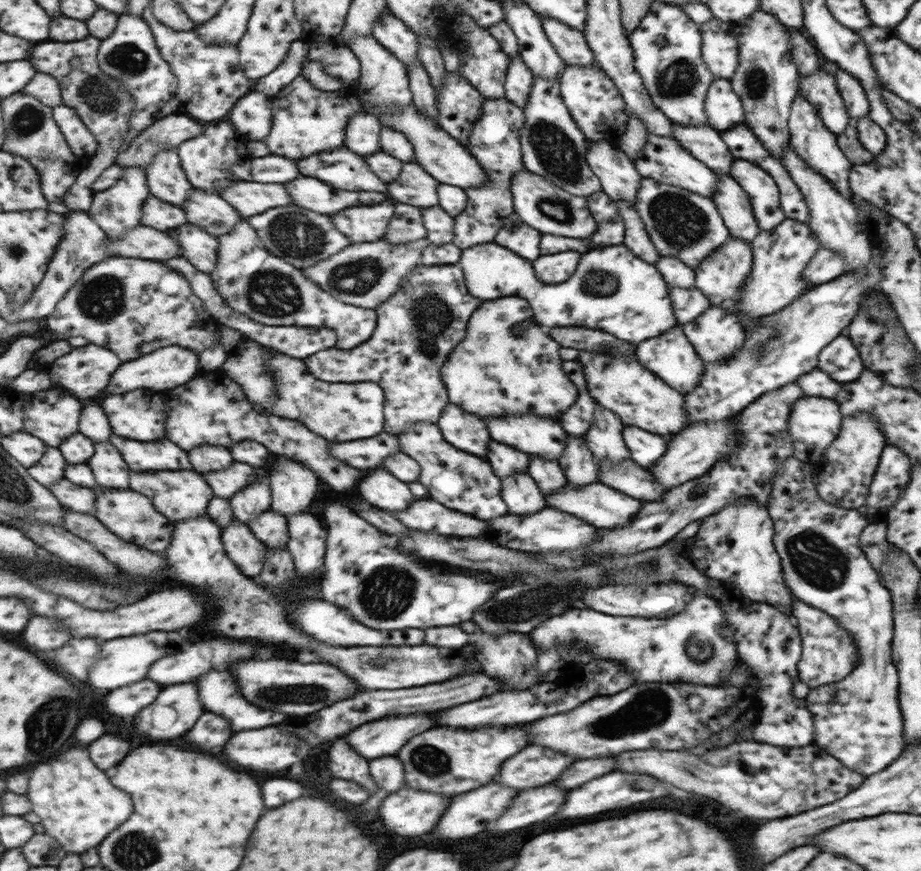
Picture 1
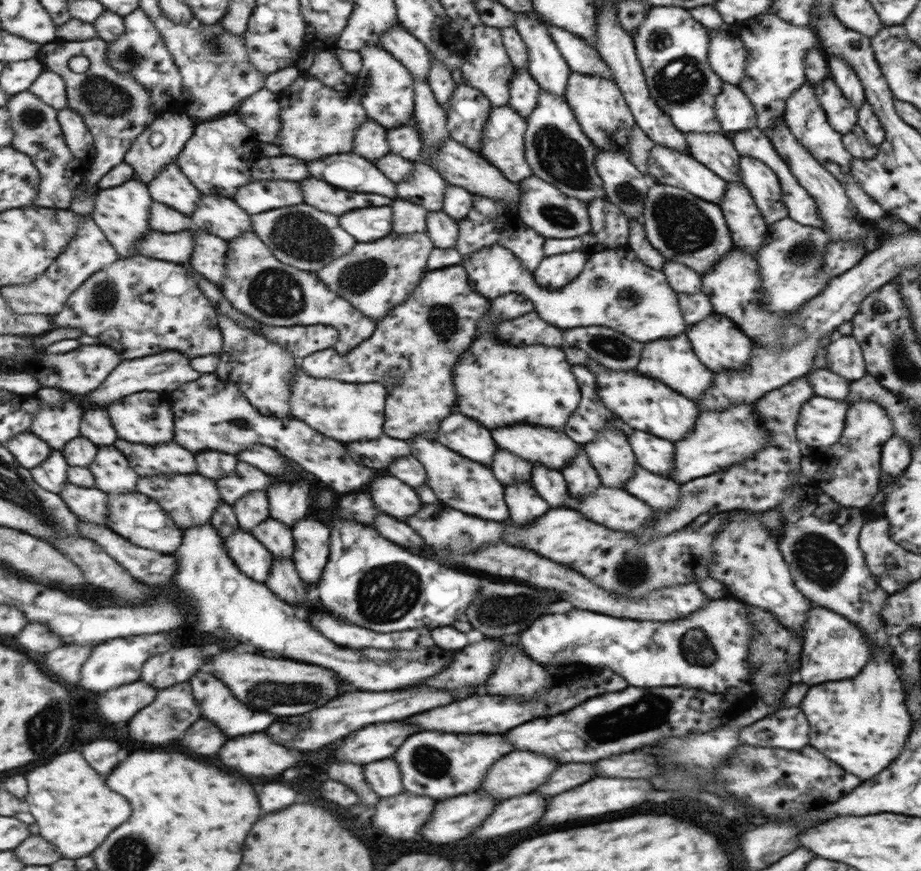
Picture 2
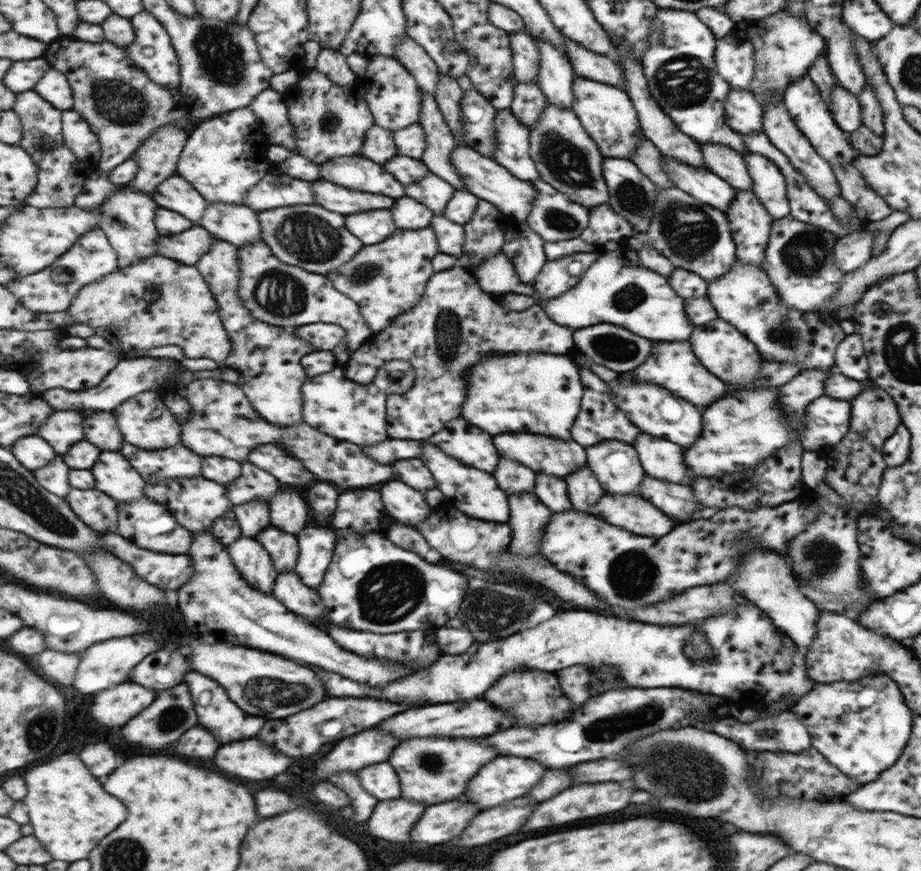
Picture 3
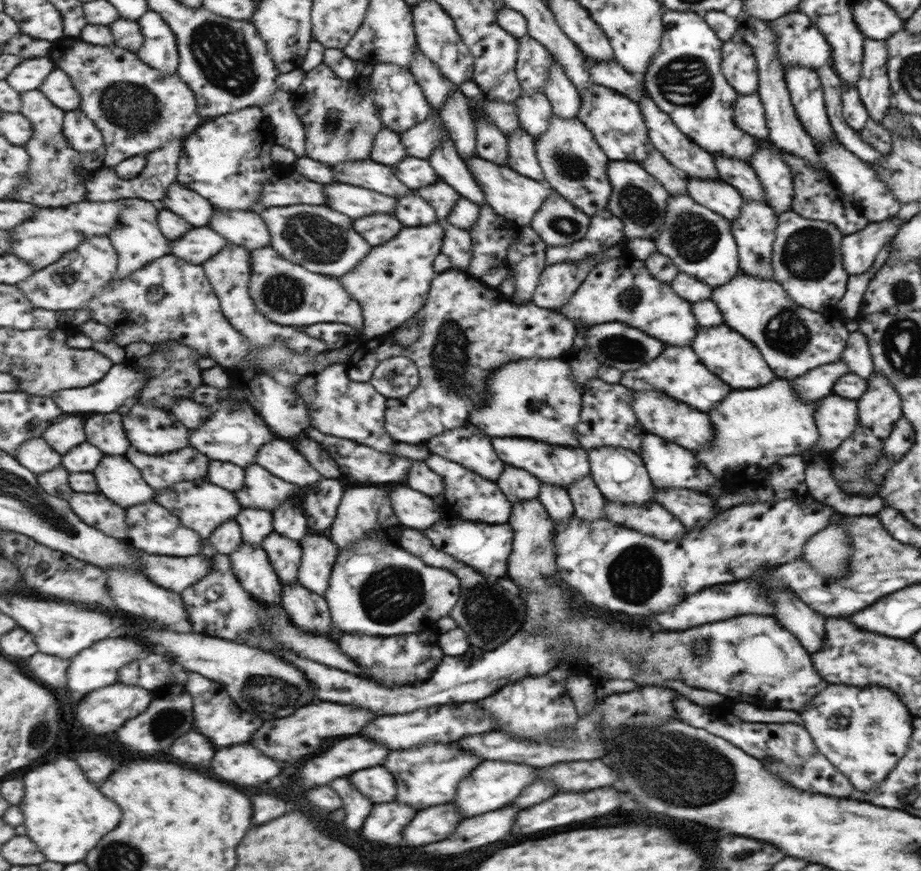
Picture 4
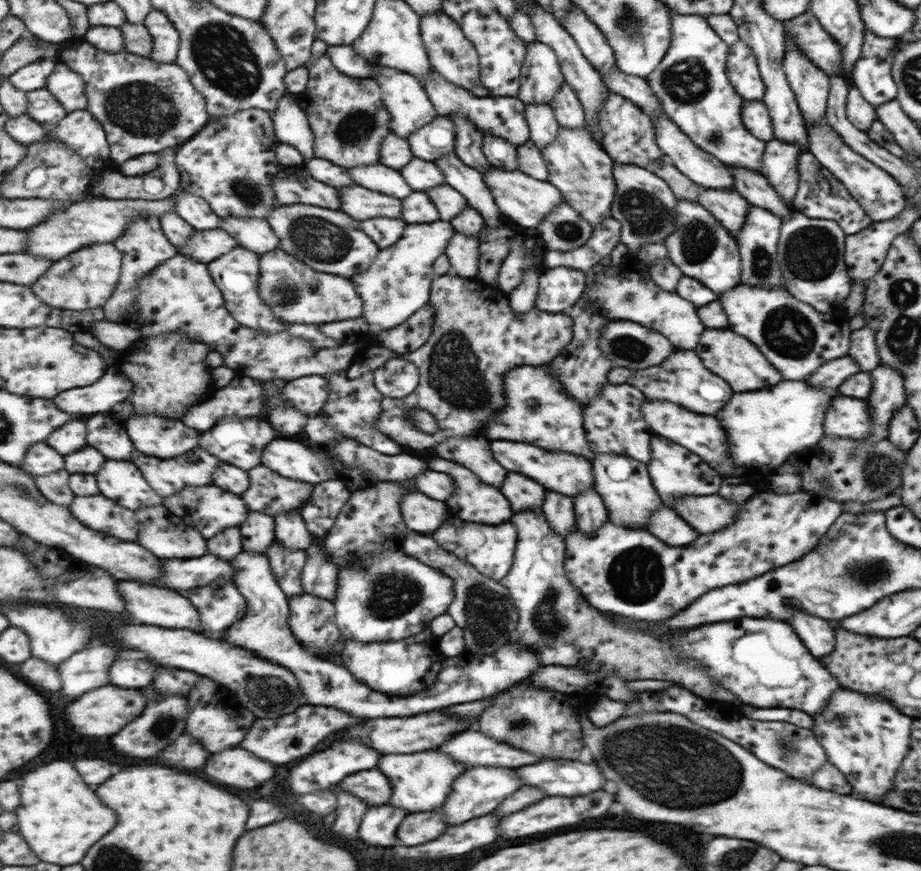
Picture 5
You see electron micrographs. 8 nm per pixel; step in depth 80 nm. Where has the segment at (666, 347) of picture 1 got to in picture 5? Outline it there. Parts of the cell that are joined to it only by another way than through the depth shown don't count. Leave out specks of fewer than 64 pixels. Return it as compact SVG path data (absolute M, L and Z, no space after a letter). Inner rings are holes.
M675 349L672 356L659 365L632 372L628 383L643 393L649 401L666 400L697 414L714 414L730 399L730 386L716 374L707 370L692 350Z

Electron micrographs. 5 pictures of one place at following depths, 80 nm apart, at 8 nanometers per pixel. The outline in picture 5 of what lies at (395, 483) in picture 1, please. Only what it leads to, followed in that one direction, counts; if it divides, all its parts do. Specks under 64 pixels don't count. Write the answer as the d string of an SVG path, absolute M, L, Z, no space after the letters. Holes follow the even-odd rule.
M409 492L401 498L401 518L409 522L408 530L431 536L447 518L445 502L431 500L419 492Z

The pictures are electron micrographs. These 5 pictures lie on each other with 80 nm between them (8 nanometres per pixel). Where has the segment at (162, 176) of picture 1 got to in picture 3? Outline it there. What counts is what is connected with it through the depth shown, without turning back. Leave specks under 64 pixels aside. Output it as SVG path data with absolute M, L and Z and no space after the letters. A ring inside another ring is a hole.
M178 172L158 184L154 199L159 207L177 212L195 225L201 224L209 208L208 199Z

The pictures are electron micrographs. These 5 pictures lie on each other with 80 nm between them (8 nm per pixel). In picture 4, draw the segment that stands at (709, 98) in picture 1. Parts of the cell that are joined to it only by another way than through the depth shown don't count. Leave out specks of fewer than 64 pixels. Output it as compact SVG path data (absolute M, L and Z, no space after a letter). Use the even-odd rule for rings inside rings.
M739 94L734 109L736 126L747 135L754 136L755 140L768 138L765 126L764 111L758 94Z

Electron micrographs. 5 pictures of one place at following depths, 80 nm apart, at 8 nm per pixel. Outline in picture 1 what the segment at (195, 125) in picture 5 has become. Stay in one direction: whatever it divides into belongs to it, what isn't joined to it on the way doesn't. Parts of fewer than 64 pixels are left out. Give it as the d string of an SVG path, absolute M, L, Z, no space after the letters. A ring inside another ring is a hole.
M93 35L77 42L47 40L33 45L26 58L32 62L37 71L51 75L59 82L64 105L73 108L79 114L100 144L93 160L87 161L87 167L81 171L76 184L63 196L63 205L69 212L71 209L90 211L95 196L92 186L104 170L117 163L115 161L117 155L127 148L127 136L131 132L130 116L135 110L135 99L131 95L131 90L123 87L119 81L107 77L105 72L101 71L98 54L102 41ZM75 58L82 62L83 65L80 68L73 68L71 64Z

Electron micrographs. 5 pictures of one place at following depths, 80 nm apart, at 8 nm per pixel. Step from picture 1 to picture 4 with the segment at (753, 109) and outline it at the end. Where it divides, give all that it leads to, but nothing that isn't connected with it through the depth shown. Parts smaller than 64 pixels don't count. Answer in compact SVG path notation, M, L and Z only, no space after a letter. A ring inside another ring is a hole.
M798 10L769 21L776 35L776 56L781 68L832 66L831 45L819 27Z

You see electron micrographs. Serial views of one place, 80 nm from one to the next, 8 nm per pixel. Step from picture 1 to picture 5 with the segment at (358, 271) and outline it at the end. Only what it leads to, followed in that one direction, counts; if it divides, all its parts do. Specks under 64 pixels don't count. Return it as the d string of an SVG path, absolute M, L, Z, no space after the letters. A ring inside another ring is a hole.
M440 218L425 224L406 224L397 242L381 249L367 270L351 277L356 291L364 299L364 317L369 323L370 334L381 334L401 325L428 302L435 277L433 261L444 254L453 233L451 223Z

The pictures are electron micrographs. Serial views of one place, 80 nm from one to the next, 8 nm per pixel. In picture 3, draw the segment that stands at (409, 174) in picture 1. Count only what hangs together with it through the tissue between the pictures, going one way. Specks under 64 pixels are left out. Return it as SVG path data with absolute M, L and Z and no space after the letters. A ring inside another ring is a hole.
M427 171L426 175L417 182L402 185L404 196L416 199L432 211L434 216L441 216L445 210L448 198L452 195L454 188L441 180L436 174Z

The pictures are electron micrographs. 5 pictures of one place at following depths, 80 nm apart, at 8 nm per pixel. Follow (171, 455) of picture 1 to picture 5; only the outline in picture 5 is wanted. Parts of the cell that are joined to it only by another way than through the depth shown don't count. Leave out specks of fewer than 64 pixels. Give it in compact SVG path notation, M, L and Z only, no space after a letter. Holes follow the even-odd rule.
M200 446L195 450L191 450L189 454L185 454L185 456L171 458L171 460L159 460L159 458L145 456L143 452L135 450L135 452L133 452L133 462L143 470L145 478L149 480L149 484L151 484L161 496L171 496L171 494L175 494L177 490L185 488L187 484L191 484L191 486L213 485L213 475L215 469L219 466L219 460L213 458L210 452L203 450Z

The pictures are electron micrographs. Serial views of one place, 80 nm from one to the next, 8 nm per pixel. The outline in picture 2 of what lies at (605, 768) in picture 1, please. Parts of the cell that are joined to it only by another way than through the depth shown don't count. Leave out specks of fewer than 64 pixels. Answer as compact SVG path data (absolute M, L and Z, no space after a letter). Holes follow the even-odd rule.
M585 762L585 764L562 764L552 772L553 778L549 778L549 782L545 782L545 786L541 786L541 790L537 790L541 796L555 796L563 790L575 788L587 780L593 778L593 764Z

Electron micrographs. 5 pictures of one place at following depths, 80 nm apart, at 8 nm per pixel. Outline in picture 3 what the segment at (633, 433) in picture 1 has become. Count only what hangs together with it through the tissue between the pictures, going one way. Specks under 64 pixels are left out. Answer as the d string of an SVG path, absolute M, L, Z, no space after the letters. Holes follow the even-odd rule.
M639 433L634 438L634 441L632 442L632 446L635 448L636 453L639 455L640 465L643 467L645 474L649 476L655 477L656 479L659 479L659 480L664 480L664 481L667 480L669 482L674 482L677 484L682 484L682 485L687 485L687 486L688 484L691 484L697 477L703 477L703 476L694 476L692 472L688 472L688 470L686 469L686 464L684 463L684 460L683 460L682 447L680 447L677 444L673 444L673 442L669 442L668 440L663 440L661 438L657 438L657 437L654 437L654 436L645 434L645 433Z

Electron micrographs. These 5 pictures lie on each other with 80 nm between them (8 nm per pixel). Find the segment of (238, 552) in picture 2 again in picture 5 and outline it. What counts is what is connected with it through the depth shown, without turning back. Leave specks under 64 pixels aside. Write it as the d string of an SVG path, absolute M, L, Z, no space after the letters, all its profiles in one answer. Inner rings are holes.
M244 550L231 561L237 571L234 581L248 602L248 614L242 620L234 622L226 635L221 636L221 640L238 647L245 647L256 655L292 670L300 680L302 689L305 686L305 696L309 704L337 706L339 710L345 710L365 720L383 718L383 716L413 716L429 710L439 710L451 704L473 702L494 696L497 692L513 686L517 680L527 678L531 672L542 666L536 654L527 647L519 643L507 643L495 653L483 655L481 658L479 656L475 658L473 654L466 651L453 658L447 658L443 662L443 670L437 674L437 680L431 686L419 690L417 694L389 696L383 692L375 692L361 680L357 684L357 678L345 666L321 659L302 646L289 625L291 613L289 597L275 577L267 555Z

